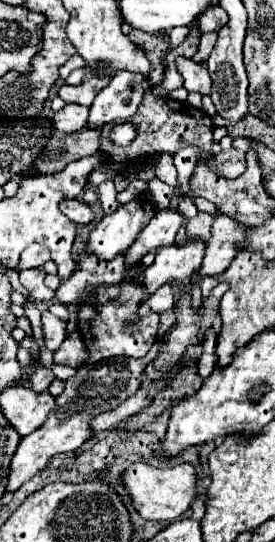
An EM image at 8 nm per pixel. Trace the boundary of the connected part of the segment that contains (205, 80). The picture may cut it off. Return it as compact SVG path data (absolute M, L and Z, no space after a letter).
M177 56L175 60L179 74L185 80L185 88L189 92L199 92L199 94L211 94L211 78L207 72L207 66L193 62L191 58Z

